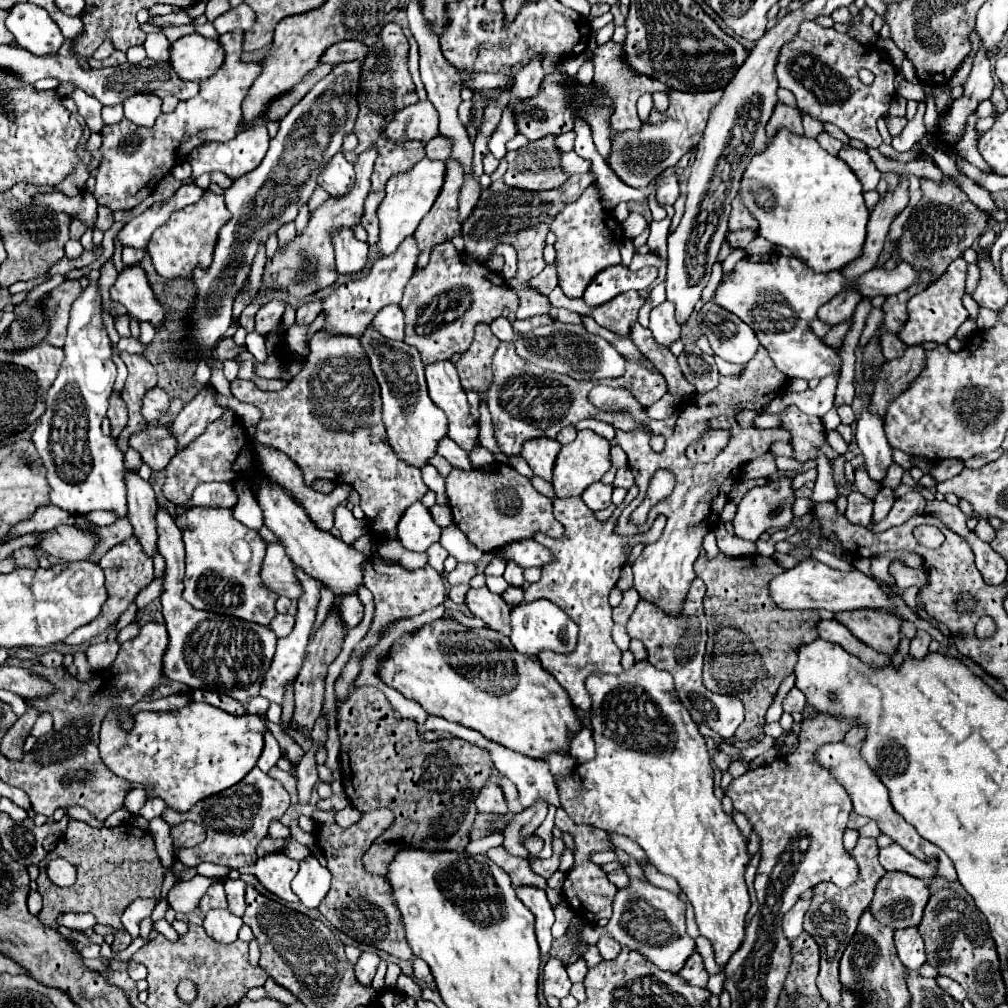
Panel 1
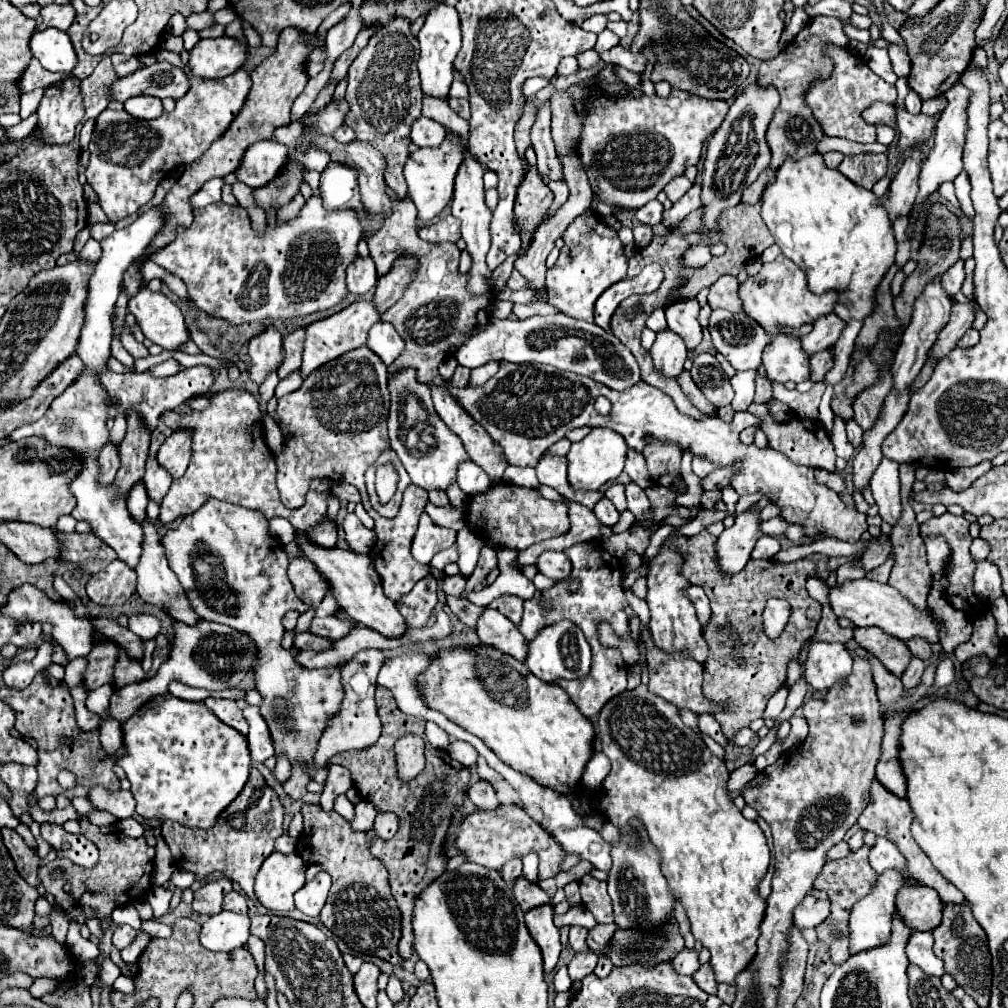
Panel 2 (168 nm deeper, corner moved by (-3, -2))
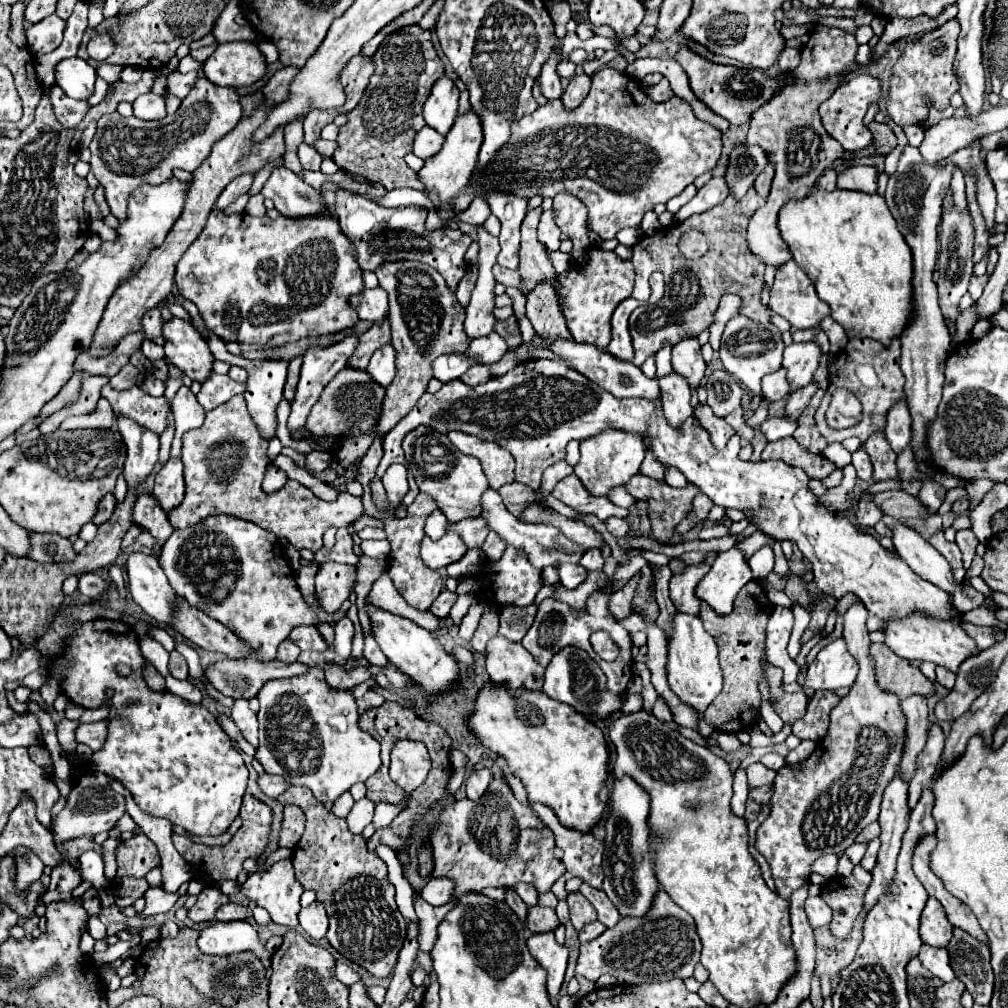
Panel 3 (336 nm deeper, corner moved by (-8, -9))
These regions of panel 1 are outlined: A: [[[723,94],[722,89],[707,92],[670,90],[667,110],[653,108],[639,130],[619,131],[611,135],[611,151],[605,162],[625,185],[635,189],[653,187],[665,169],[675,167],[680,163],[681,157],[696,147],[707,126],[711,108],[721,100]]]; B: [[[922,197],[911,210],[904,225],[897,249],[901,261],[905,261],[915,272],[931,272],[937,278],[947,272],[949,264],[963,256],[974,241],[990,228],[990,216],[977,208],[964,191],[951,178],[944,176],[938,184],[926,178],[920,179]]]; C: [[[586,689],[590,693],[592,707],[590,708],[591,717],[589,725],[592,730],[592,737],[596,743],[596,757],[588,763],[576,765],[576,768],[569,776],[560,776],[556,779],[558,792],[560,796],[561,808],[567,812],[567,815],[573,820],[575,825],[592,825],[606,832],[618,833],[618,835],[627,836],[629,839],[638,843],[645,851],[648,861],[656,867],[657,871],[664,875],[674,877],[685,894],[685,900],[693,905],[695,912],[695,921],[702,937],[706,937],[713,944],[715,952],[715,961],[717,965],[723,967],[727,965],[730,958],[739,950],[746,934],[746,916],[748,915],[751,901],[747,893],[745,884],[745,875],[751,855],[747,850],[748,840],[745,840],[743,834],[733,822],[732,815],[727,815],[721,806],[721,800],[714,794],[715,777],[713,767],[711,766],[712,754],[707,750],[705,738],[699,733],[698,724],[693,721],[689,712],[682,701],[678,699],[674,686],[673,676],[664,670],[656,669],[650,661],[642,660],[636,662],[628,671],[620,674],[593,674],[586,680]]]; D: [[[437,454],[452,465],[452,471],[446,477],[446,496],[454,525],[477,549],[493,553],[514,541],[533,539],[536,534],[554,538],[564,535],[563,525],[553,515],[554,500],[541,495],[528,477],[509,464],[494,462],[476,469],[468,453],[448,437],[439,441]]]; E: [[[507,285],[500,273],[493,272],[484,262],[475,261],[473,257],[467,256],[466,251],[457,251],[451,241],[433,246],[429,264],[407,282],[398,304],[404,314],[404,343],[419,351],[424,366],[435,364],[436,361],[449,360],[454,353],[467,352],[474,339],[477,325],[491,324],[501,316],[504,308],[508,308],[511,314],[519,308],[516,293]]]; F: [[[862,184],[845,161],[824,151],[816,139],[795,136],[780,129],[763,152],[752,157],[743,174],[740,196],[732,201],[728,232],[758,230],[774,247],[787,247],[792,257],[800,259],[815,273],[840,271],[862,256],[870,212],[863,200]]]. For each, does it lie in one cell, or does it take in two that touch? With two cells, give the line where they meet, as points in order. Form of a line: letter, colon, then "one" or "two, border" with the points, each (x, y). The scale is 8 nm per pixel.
A: one
B: one
C: one
D: two, border (452, 468), (459, 468), (462, 471), (469, 471), (474, 468)
E: one
F: two, border (740, 195), (746, 208), (756, 220), (758, 229)

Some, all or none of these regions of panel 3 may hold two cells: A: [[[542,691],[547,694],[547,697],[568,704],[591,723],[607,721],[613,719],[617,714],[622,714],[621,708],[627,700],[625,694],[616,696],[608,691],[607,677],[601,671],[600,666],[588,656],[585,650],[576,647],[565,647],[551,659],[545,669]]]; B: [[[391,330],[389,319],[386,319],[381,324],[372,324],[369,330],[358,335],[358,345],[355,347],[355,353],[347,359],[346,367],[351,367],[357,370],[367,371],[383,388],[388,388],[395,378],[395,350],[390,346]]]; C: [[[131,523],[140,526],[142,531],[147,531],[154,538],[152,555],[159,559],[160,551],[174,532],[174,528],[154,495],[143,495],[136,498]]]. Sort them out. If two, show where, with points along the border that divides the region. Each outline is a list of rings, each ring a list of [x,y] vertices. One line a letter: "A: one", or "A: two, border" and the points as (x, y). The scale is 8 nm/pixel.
A: one
B: two, border (389, 343), (381, 345), (370, 356), (365, 368), (366, 370)
C: one

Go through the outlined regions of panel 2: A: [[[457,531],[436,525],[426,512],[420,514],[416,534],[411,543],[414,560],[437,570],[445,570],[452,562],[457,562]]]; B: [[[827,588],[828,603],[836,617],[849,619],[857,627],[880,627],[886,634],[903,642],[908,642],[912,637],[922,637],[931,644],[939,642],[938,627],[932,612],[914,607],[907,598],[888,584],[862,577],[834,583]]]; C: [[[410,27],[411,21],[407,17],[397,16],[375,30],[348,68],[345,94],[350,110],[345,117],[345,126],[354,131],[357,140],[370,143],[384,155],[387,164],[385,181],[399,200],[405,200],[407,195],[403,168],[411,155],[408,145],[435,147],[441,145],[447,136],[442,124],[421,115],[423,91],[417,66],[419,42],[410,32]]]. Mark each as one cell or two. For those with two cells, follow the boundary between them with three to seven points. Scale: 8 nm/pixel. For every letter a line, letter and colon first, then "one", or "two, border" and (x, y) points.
A: two, border (454, 546), (452, 545), (440, 550), (430, 560), (429, 564)
B: one
C: two, border (421, 115), (410, 125), (412, 142)

